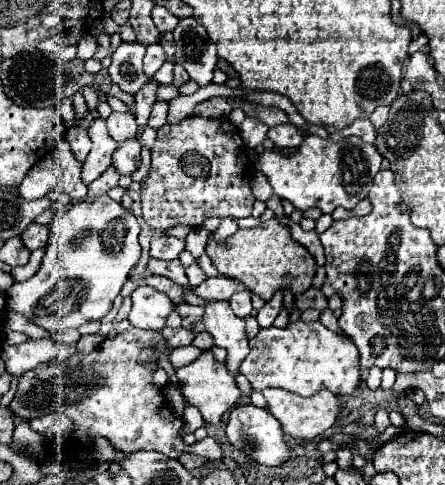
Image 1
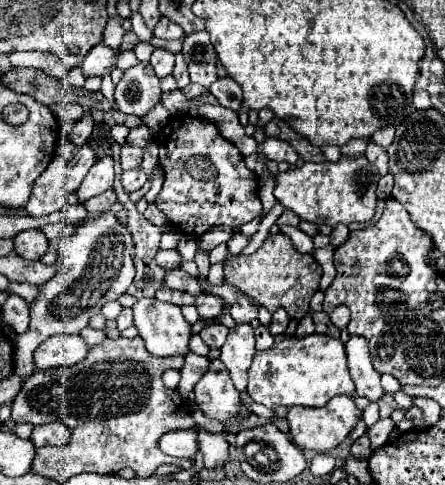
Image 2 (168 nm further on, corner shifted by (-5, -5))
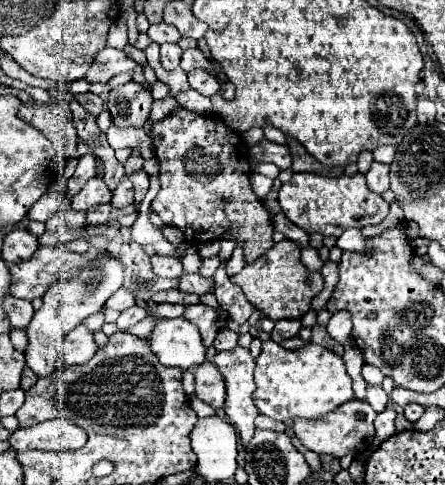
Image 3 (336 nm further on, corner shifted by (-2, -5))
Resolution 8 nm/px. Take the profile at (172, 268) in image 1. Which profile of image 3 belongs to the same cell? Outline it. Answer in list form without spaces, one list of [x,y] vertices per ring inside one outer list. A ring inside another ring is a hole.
[[[183,274],[179,278],[179,290],[181,292],[191,292],[191,294],[213,292],[213,280],[203,278],[201,274]]]

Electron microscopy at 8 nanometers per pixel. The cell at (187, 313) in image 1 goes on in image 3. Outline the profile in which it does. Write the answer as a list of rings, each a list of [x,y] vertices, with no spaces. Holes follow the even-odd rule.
[[[223,328],[223,330],[219,330],[213,346],[215,346],[215,350],[231,350],[233,346],[237,346],[237,338],[239,338],[237,332]]]

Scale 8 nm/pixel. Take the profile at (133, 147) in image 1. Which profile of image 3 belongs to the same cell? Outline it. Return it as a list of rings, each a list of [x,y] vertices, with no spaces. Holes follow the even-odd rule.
[[[123,178],[121,184],[119,184],[119,186],[115,188],[115,192],[113,192],[111,204],[117,206],[117,208],[125,208],[125,206],[129,206],[131,202],[133,202],[133,184],[131,184],[127,178]]]

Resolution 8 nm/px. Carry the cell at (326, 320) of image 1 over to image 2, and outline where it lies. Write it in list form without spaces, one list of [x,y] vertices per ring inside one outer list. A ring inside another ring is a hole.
[[[350,336],[346,342],[346,354],[350,374],[356,384],[356,394],[368,398],[370,402],[378,402],[384,396],[384,388],[380,386],[380,374],[372,368],[368,342],[360,336]]]

